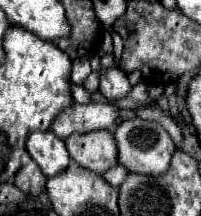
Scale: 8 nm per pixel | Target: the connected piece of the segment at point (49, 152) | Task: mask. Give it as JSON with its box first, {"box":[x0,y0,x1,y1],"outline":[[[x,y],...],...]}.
{"box":[26,130,70,176],"outline":[[[50,130],[30,132],[26,140],[26,150],[32,156],[32,160],[40,166],[44,176],[60,174],[70,164],[64,142],[56,138],[56,134],[52,134]]]}

